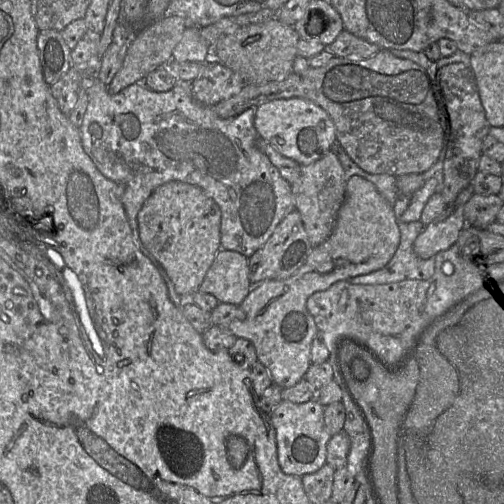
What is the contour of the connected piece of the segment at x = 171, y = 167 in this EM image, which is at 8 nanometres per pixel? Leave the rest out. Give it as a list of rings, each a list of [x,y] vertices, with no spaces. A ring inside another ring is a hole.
[[[96,75],[86,78],[82,82],[88,95],[87,109],[83,116],[82,123],[79,127],[81,134],[81,142],[84,151],[91,158],[97,169],[108,179],[123,185],[124,193],[122,196],[122,204],[124,206],[129,225],[132,230],[133,239],[136,245],[143,251],[143,244],[139,237],[137,215],[148,197],[161,185],[179,181],[197,186],[203,192],[212,198],[219,206],[221,212],[220,221],[220,244],[221,249],[231,250],[242,254],[249,258],[265,242],[269,239],[276,226],[294,209],[294,199],[292,195],[291,185],[280,175],[278,169],[270,162],[269,158],[262,153],[256,146],[256,140],[261,139],[254,126],[254,118],[256,107],[246,109],[241,114],[230,118],[219,117],[214,106],[207,106],[197,102],[192,95],[192,82],[185,80],[176,80],[175,86],[166,92],[156,92],[149,89],[144,83],[134,83],[123,89],[122,91],[111,94],[106,84],[101,82]]]

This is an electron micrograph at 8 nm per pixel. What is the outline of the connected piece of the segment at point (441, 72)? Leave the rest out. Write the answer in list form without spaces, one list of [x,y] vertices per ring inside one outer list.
[[[447,64],[437,71],[436,81],[435,98],[440,109],[440,122],[444,128],[442,195],[449,204],[472,183],[479,171],[483,140],[489,134],[491,125],[486,118],[476,77],[470,64]]]

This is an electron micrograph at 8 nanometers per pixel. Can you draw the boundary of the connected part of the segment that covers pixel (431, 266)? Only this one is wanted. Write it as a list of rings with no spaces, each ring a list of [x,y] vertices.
[[[400,194],[392,208],[398,219],[400,242],[391,260],[381,269],[368,274],[348,278],[352,284],[388,284],[402,280],[427,280],[435,270],[435,257],[421,259],[413,250],[416,237],[423,231],[424,225],[419,221],[402,222],[399,217],[409,205],[409,197]]]

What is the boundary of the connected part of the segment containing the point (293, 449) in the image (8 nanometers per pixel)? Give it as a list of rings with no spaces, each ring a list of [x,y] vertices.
[[[316,398],[303,403],[282,400],[269,415],[276,433],[278,462],[285,474],[302,477],[326,464],[326,447],[332,436],[325,429],[324,406]]]

